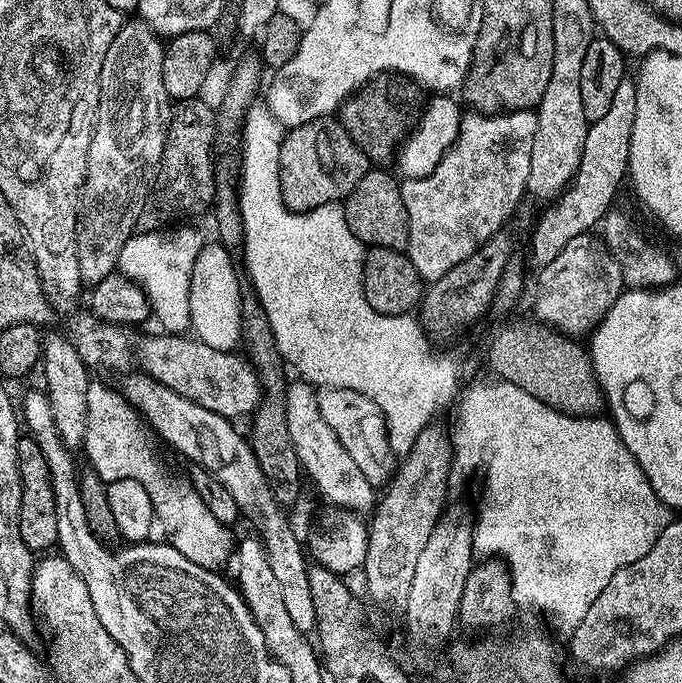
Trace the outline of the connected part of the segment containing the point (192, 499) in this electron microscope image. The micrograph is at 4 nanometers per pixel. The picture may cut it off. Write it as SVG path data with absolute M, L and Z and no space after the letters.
M89 383L86 390L86 434L84 435L84 443L82 452L88 455L91 471L95 472L97 478L110 485L119 480L133 480L142 486L146 486L146 494L150 494L150 502L152 510L157 521L164 523L164 528L168 531L166 536L167 543L178 549L183 556L190 558L190 562L194 562L203 568L219 569L219 564L224 564L233 559L234 556L234 540L232 544L232 531L229 525L218 522L218 518L214 518L214 514L210 514L210 510L206 510L206 504L202 502L202 498L198 498L198 494L187 483L179 484L176 480L171 480L164 473L164 468L160 465L160 460L156 457L156 452L152 449L152 444L148 441L149 433L146 431L145 425L140 422L141 419L134 408L125 400L123 395L120 396L112 388L107 388L104 384Z

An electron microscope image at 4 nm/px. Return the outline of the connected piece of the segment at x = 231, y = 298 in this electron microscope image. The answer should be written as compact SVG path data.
M205 243L204 249L194 262L190 278L190 325L195 339L201 340L214 350L231 352L241 343L240 334L240 280L236 277L236 268L232 265L232 256L223 243Z

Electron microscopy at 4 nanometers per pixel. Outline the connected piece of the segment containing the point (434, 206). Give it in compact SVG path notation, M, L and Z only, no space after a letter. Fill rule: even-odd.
M475 110L469 111L461 119L460 135L457 136L455 144L444 153L444 157L438 162L436 169L426 177L414 177L405 179L400 186L402 194L402 202L406 206L406 214L408 215L408 246L406 254L410 258L410 262L414 262L414 266L418 270L418 274L425 281L440 280L447 272L452 272L454 266L458 266L458 262L462 262L466 258L470 258L470 254L474 254L488 243L488 239L501 231L505 227L504 223L512 216L512 211L520 204L520 199L525 199L528 191L528 179L530 178L530 150L534 150L534 134L536 133L536 113L532 110L517 110L514 112L498 112L495 114L485 114Z

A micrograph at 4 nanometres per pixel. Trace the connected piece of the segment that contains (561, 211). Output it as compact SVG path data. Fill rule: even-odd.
M626 78L618 82L618 91L614 94L614 99L610 101L610 106L602 118L591 121L586 134L586 142L582 146L582 158L578 162L578 170L574 174L571 184L560 193L558 199L551 205L552 208L540 220L540 225L536 228L536 233L532 236L532 256L537 260L537 265L543 266L554 262L558 254L562 254L562 246L570 242L570 238L591 233L592 228L601 223L604 215L613 207L612 199L616 196L616 191L620 188L620 183L625 183L628 176L628 159L630 158L630 134L634 130L634 110L638 110L638 94L636 93L636 81Z

